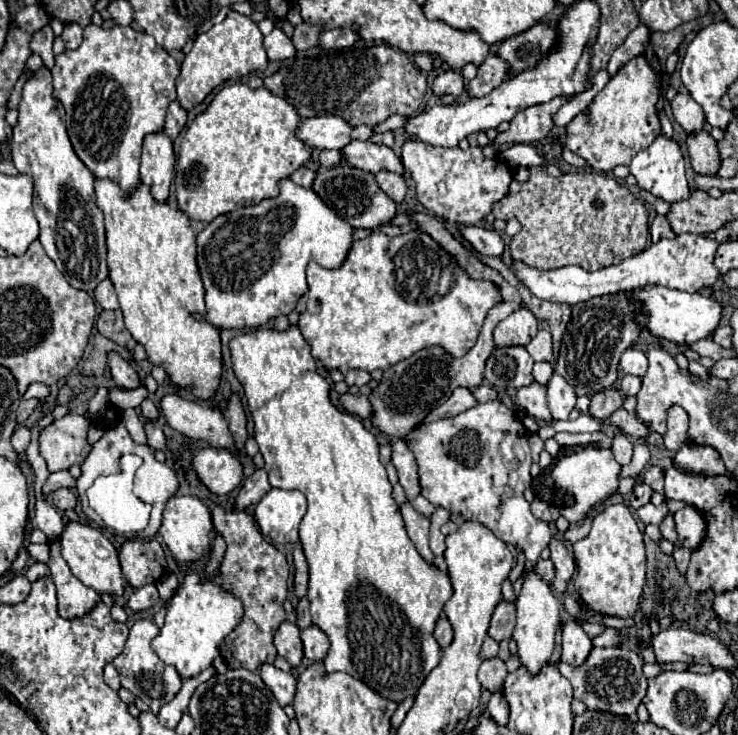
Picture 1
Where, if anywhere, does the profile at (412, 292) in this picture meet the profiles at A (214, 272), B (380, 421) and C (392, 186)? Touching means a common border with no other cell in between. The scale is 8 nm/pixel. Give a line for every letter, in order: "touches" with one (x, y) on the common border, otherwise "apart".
A: touches (323, 266)
B: touches (444, 348)
C: apart

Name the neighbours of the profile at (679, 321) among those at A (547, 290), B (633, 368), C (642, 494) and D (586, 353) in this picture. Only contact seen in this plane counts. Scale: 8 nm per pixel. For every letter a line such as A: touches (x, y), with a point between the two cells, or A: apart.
A: touches (667, 288)
B: apart
C: apart
D: touches (639, 310)

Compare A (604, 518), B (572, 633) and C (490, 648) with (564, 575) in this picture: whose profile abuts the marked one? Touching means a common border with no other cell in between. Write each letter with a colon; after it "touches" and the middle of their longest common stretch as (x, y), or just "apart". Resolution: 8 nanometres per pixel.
A: touches (574, 561)
B: apart
C: apart

